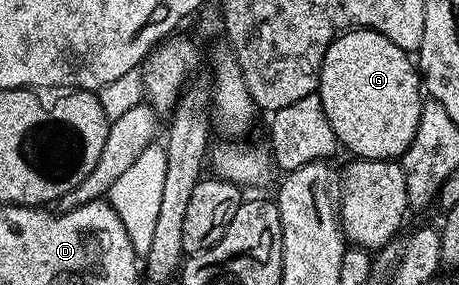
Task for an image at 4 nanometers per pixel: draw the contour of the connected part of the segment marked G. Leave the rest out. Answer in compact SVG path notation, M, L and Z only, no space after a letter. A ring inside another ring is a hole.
M353 29L345 31L342 35L337 35L336 40L326 49L326 57L322 61L318 94L322 101L322 109L326 109L326 117L330 121L330 129L334 129L334 137L336 138L337 144L339 144L343 150L345 147L345 149L352 154L352 157L356 159L399 160L410 149L410 141L414 141L414 133L418 133L418 121L420 120L424 103L422 102L422 80L417 64L409 52L398 49L398 45L394 45L394 41L382 37L382 33L378 33L377 31Z

